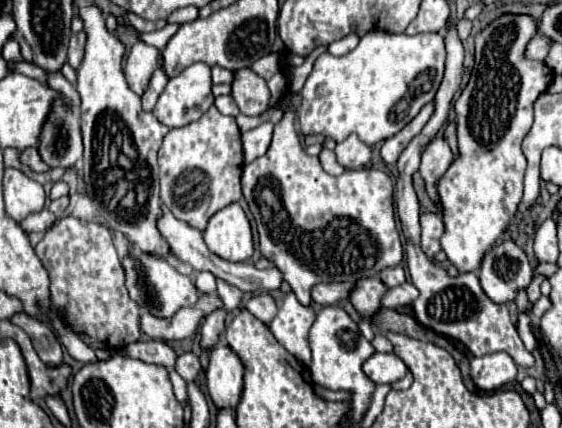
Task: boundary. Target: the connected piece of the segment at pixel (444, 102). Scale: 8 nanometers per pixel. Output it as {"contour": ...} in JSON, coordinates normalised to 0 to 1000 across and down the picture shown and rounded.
{"contour":[[[797,49],[794,58],[794,171],[786,185],[786,199],[772,227],[772,259],[769,259],[769,278],[762,278],[762,287],[754,292],[754,306],[747,306],[747,315],[740,315],[733,325],[733,334],[726,334],[726,343],[719,348],[719,357],[712,362],[705,395],[712,404],[712,418],[705,428],[708,456],[705,456],[705,488],[708,488],[708,507],[715,521],[715,544],[719,544],[719,563],[722,563],[722,610],[726,610],[726,638],[730,638],[730,661],[747,680],[747,689],[737,699],[733,722],[740,731],[740,745],[747,759],[769,769],[779,783],[801,787],[819,797],[843,834],[858,834],[868,825],[883,825],[883,820],[897,820],[904,825],[918,853],[929,857],[947,857],[950,853],[950,834],[932,815],[929,792],[922,787],[918,764],[907,750],[907,731],[900,713],[886,713],[875,708],[865,685],[858,680],[854,661],[851,661],[851,643],[847,638],[819,638],[815,647],[797,647],[794,629],[786,629],[783,619],[776,619],[769,605],[762,605],[754,596],[754,586],[747,582],[747,521],[744,521],[744,460],[733,432],[733,409],[744,400],[747,386],[747,362],[751,348],[779,315],[783,297],[794,287],[797,259],[804,250],[804,231],[808,217],[819,203],[819,185],[822,185],[822,143],[826,143],[826,110],[822,96],[811,77],[811,63],[804,63],[804,54]]]}

